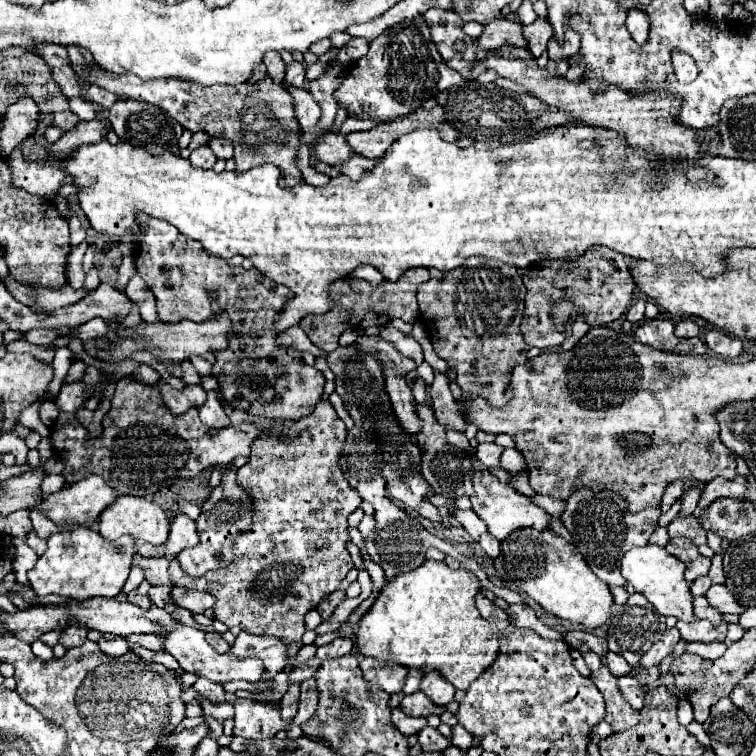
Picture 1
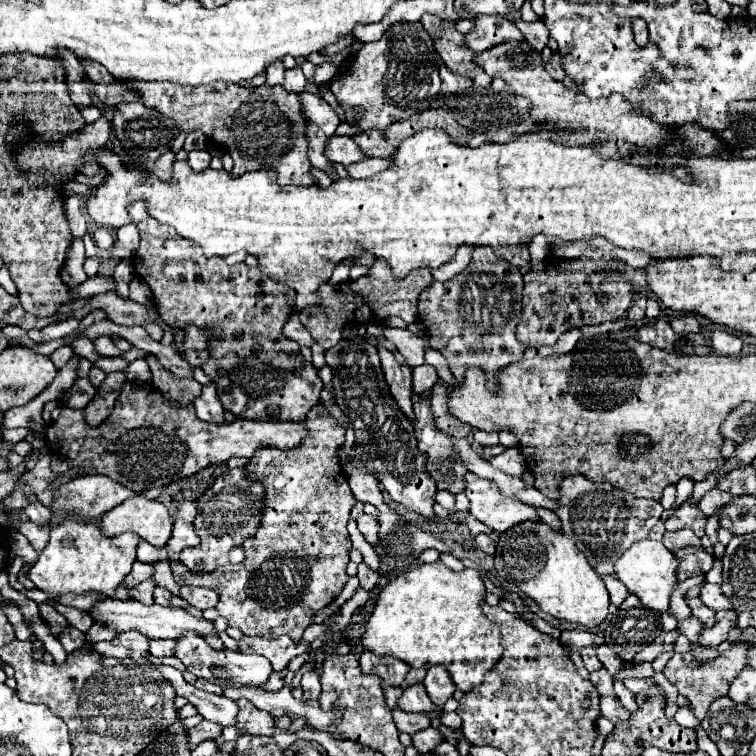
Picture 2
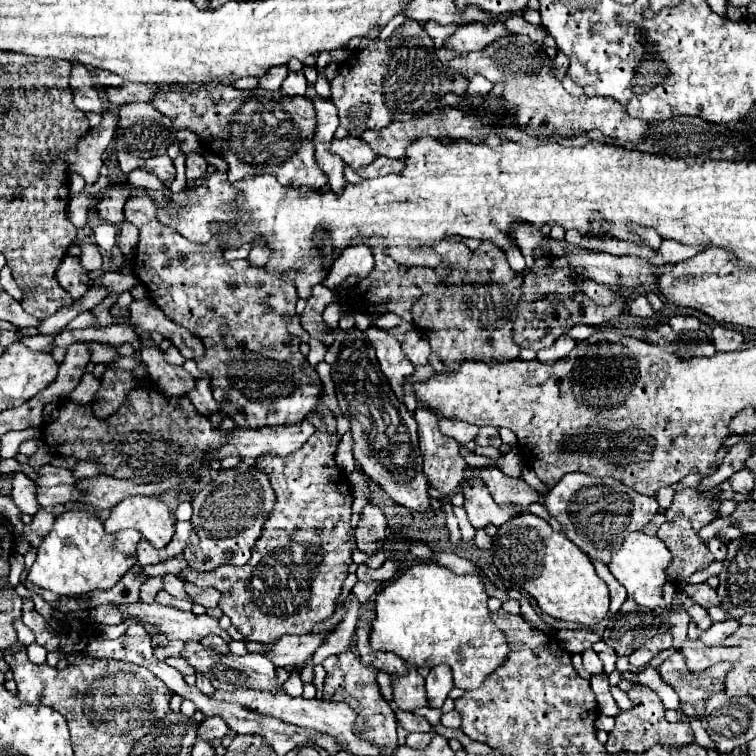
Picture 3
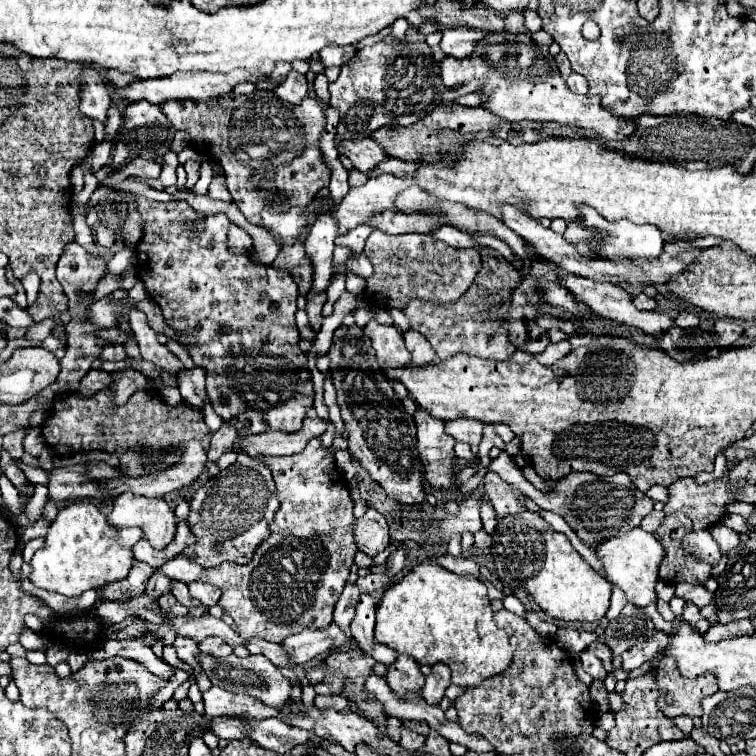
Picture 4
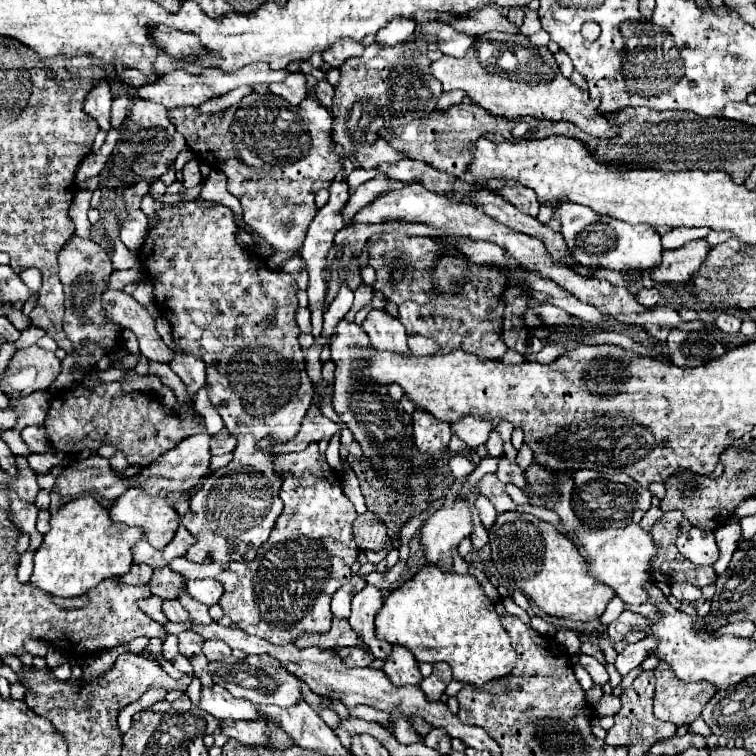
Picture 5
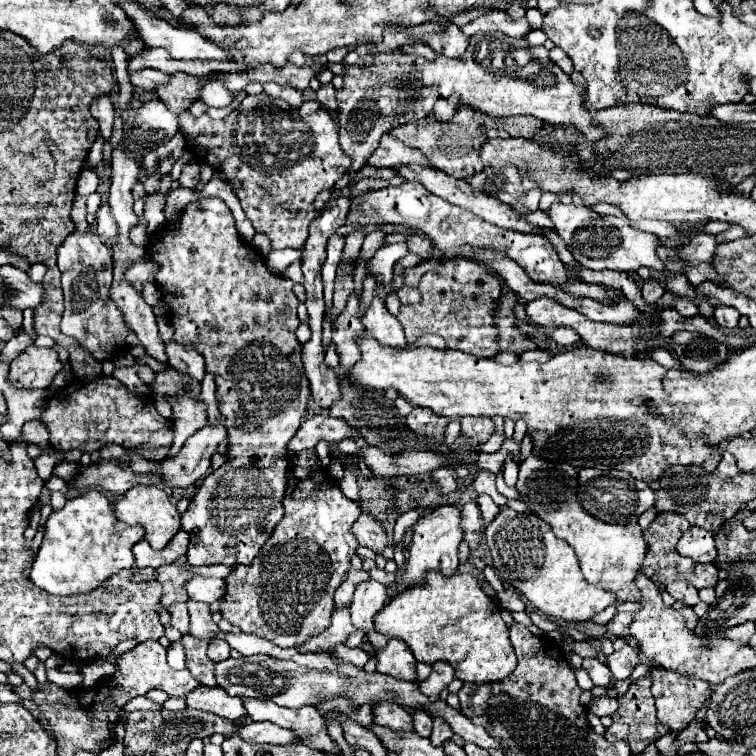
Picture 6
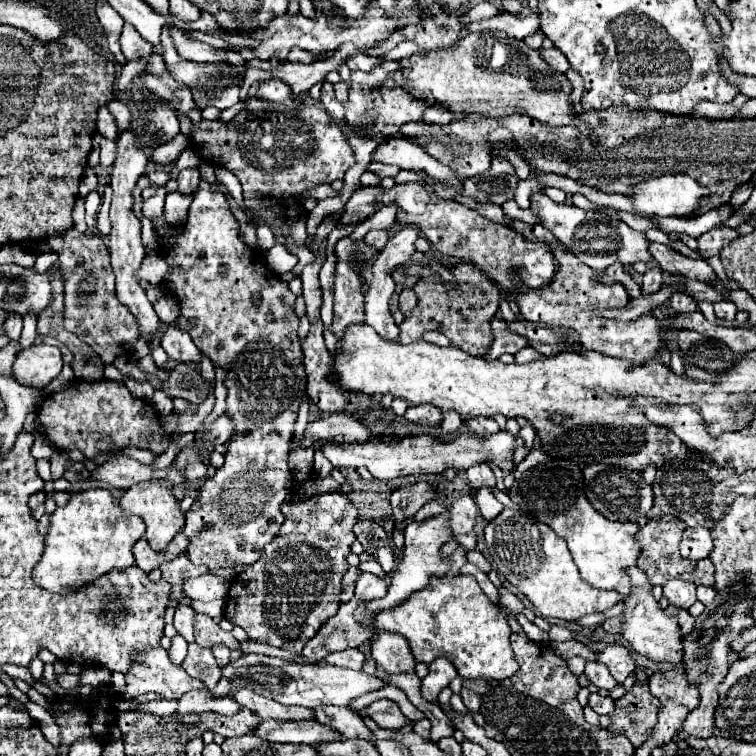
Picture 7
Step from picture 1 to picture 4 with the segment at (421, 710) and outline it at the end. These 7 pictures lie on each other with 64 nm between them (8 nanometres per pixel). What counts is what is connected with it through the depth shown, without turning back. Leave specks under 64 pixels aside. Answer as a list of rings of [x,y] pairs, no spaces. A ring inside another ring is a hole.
[[[398,656],[398,660],[388,666],[386,682],[398,698],[404,698],[406,694],[420,694],[424,688],[424,676],[410,656]]]

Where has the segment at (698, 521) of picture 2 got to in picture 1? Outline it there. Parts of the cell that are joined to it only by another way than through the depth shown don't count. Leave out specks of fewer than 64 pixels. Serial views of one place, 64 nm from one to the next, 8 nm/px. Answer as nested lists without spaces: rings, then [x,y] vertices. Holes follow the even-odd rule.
[[[692,514],[690,516],[676,516],[676,520],[672,520],[668,526],[668,534],[670,534],[670,538],[688,536],[692,540],[692,544],[696,544],[696,546],[706,544],[706,532],[698,524],[698,518]]]

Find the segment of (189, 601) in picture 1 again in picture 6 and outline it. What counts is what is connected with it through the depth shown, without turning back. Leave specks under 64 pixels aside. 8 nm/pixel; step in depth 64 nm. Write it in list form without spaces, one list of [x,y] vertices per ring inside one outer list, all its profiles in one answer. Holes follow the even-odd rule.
[[[194,576],[194,578],[188,580],[188,584],[186,584],[186,592],[188,592],[188,596],[190,596],[192,600],[212,604],[212,602],[218,602],[218,600],[224,596],[226,584],[224,584],[224,580],[220,580],[220,578]]]

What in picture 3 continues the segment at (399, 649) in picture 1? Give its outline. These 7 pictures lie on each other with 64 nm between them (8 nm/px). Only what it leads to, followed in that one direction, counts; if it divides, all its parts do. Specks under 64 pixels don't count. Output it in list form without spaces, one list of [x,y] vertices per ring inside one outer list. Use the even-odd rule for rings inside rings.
[[[438,562],[416,564],[378,594],[370,648],[394,652],[412,666],[448,664],[458,688],[480,688],[482,680],[508,656],[506,638],[490,620],[486,600],[488,594],[478,574],[454,574]]]

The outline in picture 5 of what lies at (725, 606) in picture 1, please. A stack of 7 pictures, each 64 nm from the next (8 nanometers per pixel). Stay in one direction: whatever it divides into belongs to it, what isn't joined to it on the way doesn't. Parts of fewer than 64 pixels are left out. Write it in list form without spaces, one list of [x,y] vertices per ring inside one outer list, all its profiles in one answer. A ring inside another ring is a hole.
[[[684,582],[672,584],[672,596],[678,598],[678,600],[684,600],[684,602],[690,602],[690,604],[696,606],[696,608],[706,602],[700,588],[696,588],[696,586],[692,586],[692,584],[684,584]]]

